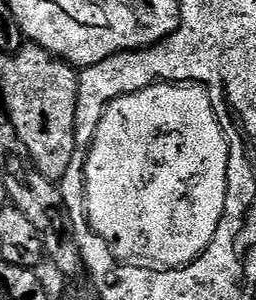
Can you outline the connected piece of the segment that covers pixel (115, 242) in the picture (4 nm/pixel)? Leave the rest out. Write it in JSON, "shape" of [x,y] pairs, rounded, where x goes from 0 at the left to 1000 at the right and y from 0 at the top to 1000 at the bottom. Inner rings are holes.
{"shape":[[[621,273],[609,287],[582,287],[547,307],[516,307],[480,327],[457,327],[445,343],[414,360],[406,387],[391,400],[391,427],[375,427],[375,453],[367,473],[352,483],[352,517],[336,537],[336,690],[344,693],[344,733],[352,753],[391,787],[406,787],[406,800],[426,813],[430,830],[441,833],[449,853],[492,880],[566,880],[590,893],[707,893],[738,887],[793,847],[828,813],[828,800],[844,787],[844,760],[859,760],[859,733],[883,703],[883,617],[891,613],[891,547],[906,537],[906,513],[898,513],[898,487],[906,490],[902,463],[883,443],[883,430],[859,413],[848,373],[836,370],[836,350],[820,330],[820,303],[809,290],[785,280],[715,280],[703,273]]]}

